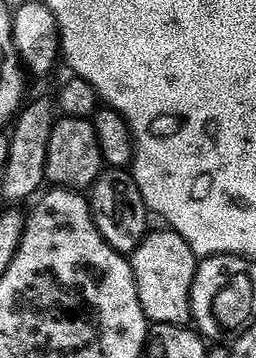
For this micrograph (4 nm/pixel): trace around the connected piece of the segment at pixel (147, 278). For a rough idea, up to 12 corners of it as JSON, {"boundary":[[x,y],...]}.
{"boundary":[[153,230],[130,257],[149,324],[192,323],[198,257]]}

